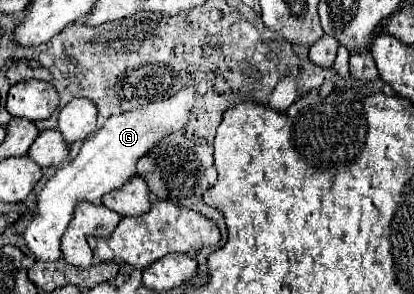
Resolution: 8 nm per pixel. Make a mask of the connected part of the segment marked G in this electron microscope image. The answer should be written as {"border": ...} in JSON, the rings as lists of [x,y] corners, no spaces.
{"border":[[[182,87],[178,93],[164,97],[160,101],[152,101],[148,105],[130,109],[120,115],[112,115],[100,131],[88,137],[70,163],[62,165],[54,177],[44,185],[38,193],[38,211],[32,223],[24,233],[24,241],[28,249],[34,253],[36,261],[58,261],[60,259],[60,239],[64,229],[68,227],[74,207],[82,201],[90,201],[94,205],[102,203],[106,193],[118,191],[126,181],[136,175],[136,163],[166,135],[180,131],[188,123],[188,115],[194,107],[196,89]]]}

